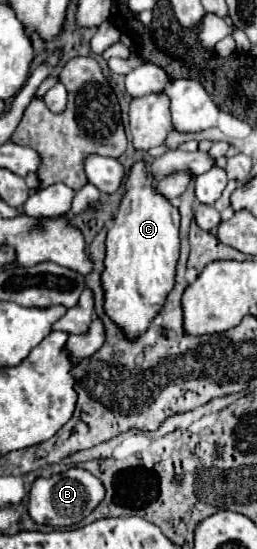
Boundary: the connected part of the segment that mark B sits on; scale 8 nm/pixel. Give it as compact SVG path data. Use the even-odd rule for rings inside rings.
M70 468L64 474L54 474L50 478L38 478L30 488L28 512L36 524L46 526L72 526L82 522L104 498L102 482L82 468Z

